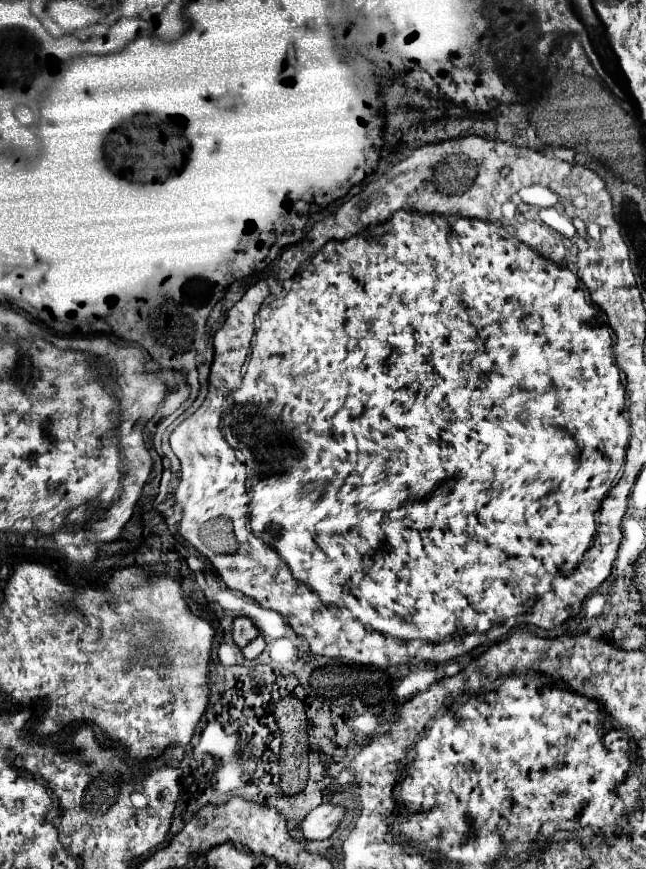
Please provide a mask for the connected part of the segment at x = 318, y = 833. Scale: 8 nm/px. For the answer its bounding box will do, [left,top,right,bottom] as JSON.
[301,803,347,841]

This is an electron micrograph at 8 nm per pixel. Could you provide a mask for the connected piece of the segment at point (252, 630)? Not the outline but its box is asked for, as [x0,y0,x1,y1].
[233,617,259,649]

